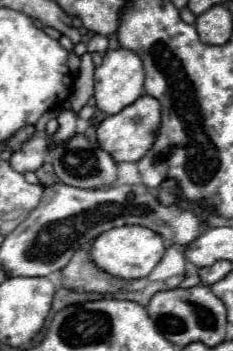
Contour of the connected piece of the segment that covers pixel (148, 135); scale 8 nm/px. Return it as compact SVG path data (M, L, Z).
M143 95L133 105L119 111L117 115L111 115L101 121L101 125L97 127L97 143L103 151L107 151L115 159L115 163L139 161L155 141L155 131L159 127L159 119L161 119L159 101L149 95Z

